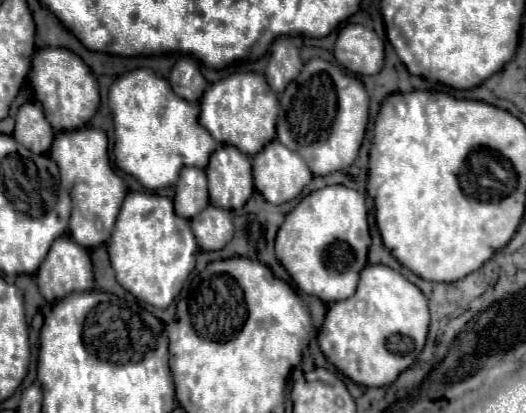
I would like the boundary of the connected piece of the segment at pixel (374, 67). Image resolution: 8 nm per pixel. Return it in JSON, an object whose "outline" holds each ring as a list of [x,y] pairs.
{"outline":[[[345,25],[335,41],[335,59],[349,71],[375,75],[383,67],[383,41],[363,25]]]}

